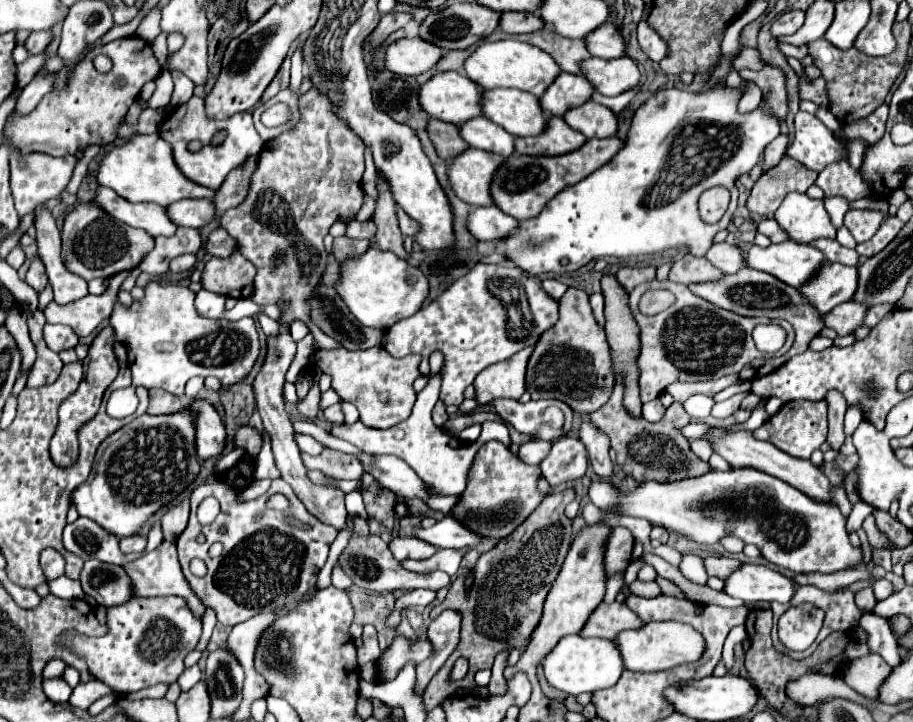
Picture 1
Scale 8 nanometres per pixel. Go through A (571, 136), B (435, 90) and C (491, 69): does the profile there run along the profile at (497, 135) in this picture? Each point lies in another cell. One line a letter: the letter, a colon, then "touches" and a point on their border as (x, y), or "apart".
A: touches (514, 144)
B: touches (468, 119)
C: apart

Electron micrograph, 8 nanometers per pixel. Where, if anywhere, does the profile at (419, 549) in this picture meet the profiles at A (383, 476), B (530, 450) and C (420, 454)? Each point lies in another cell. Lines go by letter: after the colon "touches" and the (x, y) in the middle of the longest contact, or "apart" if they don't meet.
A: apart
B: apart
C: apart

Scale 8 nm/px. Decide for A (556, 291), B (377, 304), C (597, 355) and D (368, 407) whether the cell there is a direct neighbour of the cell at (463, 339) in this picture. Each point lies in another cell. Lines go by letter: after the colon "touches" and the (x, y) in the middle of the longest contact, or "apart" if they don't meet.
A: touches (546, 291)
B: touches (403, 319)
C: touches (552, 325)
D: touches (403, 356)

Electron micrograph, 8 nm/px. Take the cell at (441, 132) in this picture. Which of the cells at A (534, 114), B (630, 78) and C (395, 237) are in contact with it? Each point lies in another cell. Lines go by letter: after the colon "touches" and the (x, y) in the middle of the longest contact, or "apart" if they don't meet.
A: apart
B: apart
C: apart

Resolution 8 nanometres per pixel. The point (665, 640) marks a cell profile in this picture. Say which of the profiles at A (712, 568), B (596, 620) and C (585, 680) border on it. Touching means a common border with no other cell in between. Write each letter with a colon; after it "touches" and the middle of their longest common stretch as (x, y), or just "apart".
A: apart
B: touches (627, 629)
C: touches (619, 653)

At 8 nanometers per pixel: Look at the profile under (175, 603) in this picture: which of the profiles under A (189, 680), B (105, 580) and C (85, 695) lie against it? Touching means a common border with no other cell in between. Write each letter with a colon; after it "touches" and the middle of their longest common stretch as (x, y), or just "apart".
A: touches (180, 675)
B: touches (120, 603)
C: touches (103, 683)

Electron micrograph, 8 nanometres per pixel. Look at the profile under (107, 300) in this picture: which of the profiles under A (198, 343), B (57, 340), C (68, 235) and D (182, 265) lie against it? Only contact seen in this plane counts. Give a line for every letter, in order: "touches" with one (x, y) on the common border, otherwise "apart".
A: touches (112, 309)
B: touches (65, 326)
C: touches (119, 272)
D: apart

